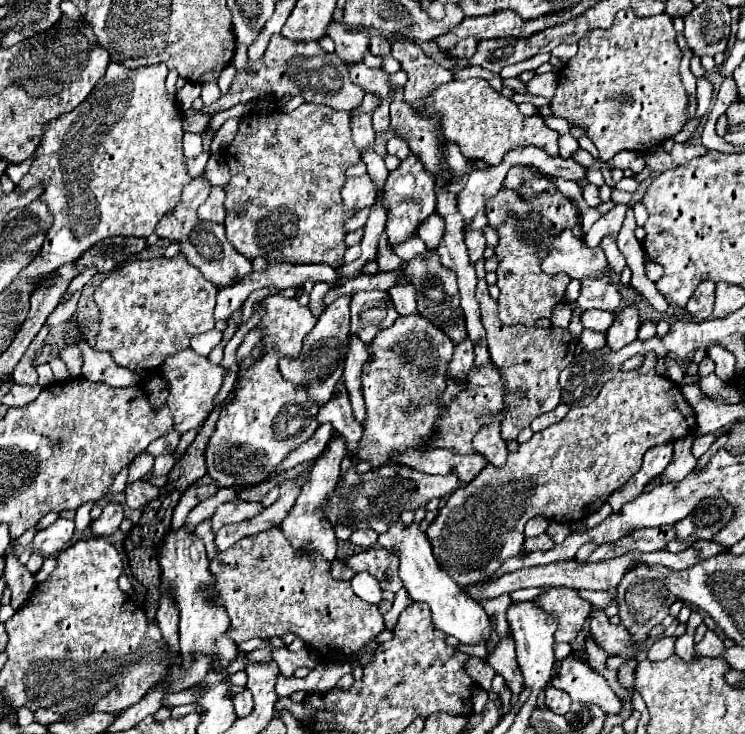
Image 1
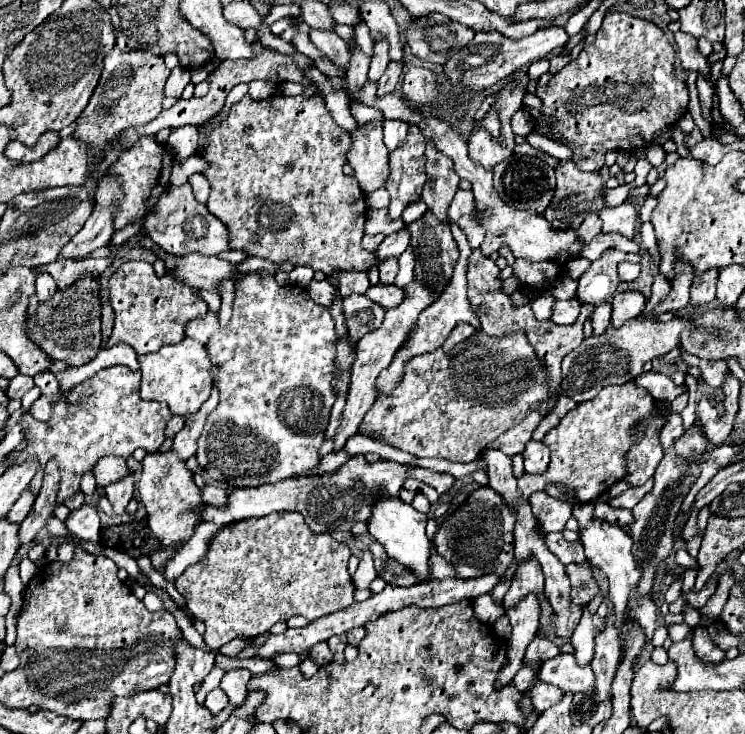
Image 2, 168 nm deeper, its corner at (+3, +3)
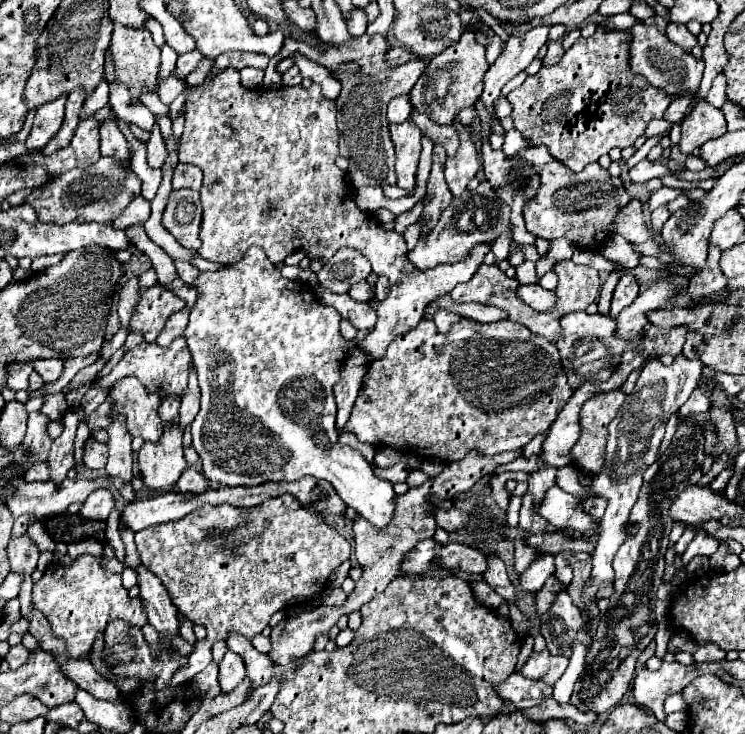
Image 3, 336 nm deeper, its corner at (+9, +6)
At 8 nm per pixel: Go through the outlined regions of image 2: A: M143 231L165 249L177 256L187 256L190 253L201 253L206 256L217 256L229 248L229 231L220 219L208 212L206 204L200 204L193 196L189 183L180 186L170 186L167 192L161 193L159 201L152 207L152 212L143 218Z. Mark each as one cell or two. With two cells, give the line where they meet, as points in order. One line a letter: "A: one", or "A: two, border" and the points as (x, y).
A: one

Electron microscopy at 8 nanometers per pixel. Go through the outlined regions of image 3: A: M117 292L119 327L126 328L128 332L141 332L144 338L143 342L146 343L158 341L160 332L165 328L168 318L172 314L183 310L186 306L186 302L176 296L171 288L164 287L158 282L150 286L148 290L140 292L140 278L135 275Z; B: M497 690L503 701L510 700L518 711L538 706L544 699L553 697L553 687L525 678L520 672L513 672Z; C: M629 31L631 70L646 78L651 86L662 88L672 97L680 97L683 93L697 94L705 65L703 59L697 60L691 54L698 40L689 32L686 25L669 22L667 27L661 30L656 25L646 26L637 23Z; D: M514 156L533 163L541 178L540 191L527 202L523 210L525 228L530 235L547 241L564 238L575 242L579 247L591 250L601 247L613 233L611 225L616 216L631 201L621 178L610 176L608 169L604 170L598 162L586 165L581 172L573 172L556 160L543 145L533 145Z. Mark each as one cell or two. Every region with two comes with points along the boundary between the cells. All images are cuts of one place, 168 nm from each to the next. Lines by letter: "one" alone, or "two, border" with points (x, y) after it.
A: one
B: one
C: two, border (664, 30), (664, 34), (668, 38), (682, 50), (690, 53)
D: one

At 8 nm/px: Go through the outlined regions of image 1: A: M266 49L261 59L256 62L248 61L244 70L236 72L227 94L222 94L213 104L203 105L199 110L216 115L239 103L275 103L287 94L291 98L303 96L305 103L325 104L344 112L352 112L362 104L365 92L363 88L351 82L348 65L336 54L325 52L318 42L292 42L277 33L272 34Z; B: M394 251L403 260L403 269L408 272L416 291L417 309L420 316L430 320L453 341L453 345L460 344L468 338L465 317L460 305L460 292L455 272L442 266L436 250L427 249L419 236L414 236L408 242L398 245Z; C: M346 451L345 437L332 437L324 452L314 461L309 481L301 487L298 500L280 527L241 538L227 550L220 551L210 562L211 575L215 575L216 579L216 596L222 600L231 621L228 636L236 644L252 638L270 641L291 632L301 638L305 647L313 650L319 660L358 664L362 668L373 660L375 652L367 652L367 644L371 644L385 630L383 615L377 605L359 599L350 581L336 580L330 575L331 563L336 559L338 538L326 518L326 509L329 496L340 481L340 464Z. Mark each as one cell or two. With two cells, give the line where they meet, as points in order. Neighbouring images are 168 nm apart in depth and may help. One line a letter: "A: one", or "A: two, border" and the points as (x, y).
A: one
B: two, border (430, 250), (426, 257), (411, 258), (405, 264)
C: two, border (280, 527), (279, 529), (282, 534), (298, 553), (321, 557), (330, 563)

